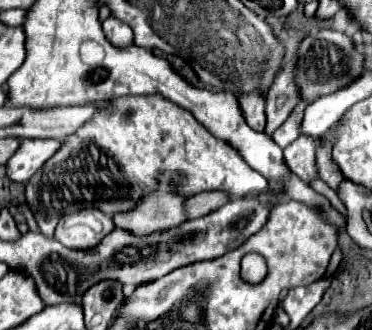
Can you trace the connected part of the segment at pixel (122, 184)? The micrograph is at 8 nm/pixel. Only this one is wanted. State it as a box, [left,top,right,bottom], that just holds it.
[25,94,271,236]

